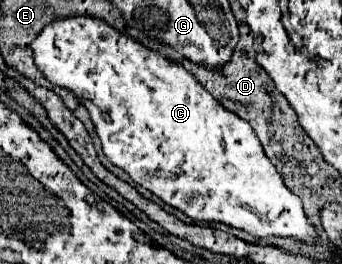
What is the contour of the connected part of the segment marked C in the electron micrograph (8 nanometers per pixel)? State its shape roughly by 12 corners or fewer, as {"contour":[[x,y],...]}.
{"contour":[[92,17],[44,77],[106,157],[194,221],[314,241],[252,127]]}

